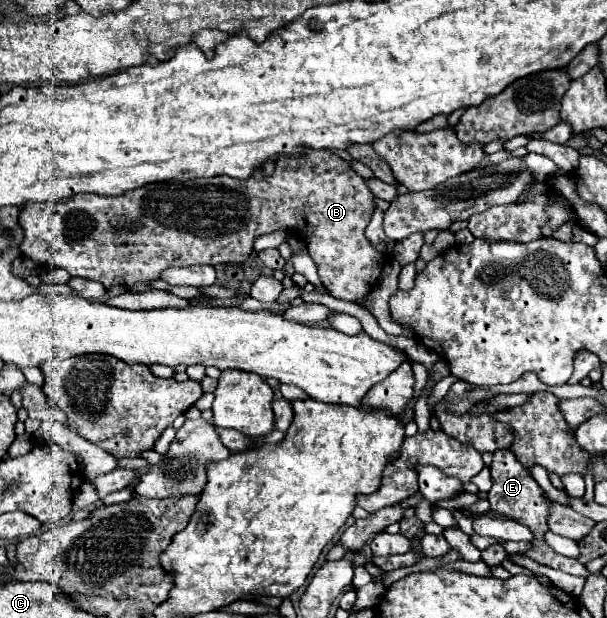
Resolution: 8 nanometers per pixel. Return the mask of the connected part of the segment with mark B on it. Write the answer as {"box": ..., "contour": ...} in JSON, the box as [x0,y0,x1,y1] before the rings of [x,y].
{"box":[20,149,386,301],"contour":[[[308,149],[304,157],[280,157],[272,177],[264,177],[256,171],[250,179],[212,177],[196,181],[166,181],[144,185],[136,191],[128,191],[120,197],[100,197],[92,193],[80,193],[68,201],[60,201],[54,207],[50,203],[28,203],[20,213],[20,225],[24,229],[24,241],[20,251],[24,257],[40,265],[54,265],[66,269],[70,277],[84,277],[110,289],[122,285],[132,289],[140,281],[152,281],[160,277],[160,271],[168,267],[190,265],[242,265],[254,251],[254,241],[260,235],[274,231],[294,231],[300,235],[318,267],[318,275],[330,295],[344,301],[356,301],[364,297],[378,281],[386,255],[372,247],[364,229],[376,209],[374,195],[364,185],[364,179],[332,151]]]}

